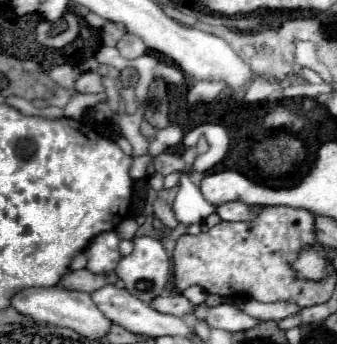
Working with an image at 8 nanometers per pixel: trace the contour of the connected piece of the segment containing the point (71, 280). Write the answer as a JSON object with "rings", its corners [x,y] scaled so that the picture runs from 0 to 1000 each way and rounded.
{"rings":[[[237,782],[237,788],[202,788],[196,799],[184,799],[178,828],[190,840],[208,846],[249,846],[249,852],[273,852],[320,823],[344,817],[344,794],[315,794],[315,799],[279,799],[261,782]]]}

